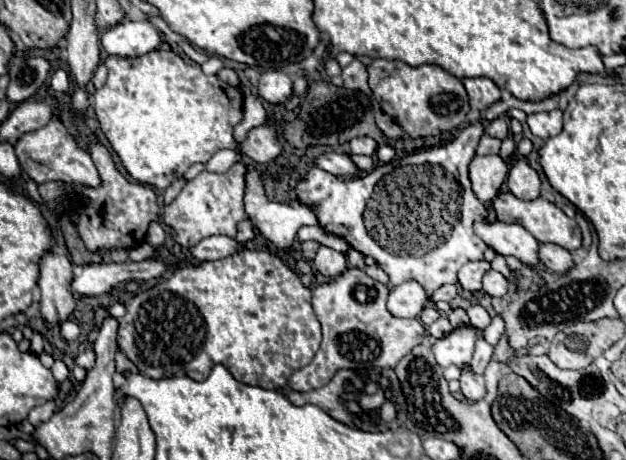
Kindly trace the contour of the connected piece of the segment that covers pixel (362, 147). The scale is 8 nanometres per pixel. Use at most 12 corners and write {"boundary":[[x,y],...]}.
{"boundary":[[357,137],[349,143],[351,153],[375,155],[377,141]]}

